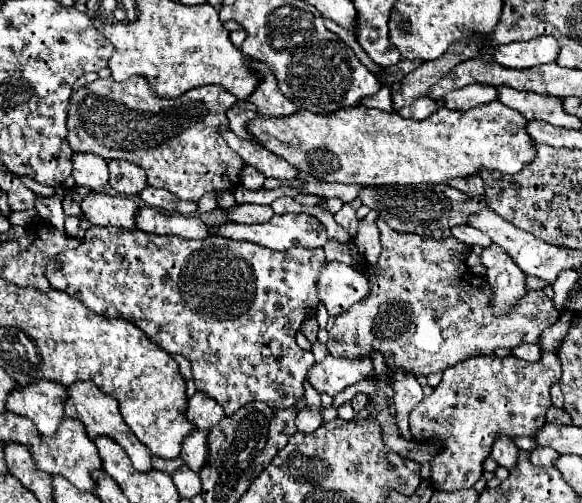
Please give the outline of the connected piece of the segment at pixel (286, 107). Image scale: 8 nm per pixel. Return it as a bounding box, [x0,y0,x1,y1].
[247,62,297,118]

